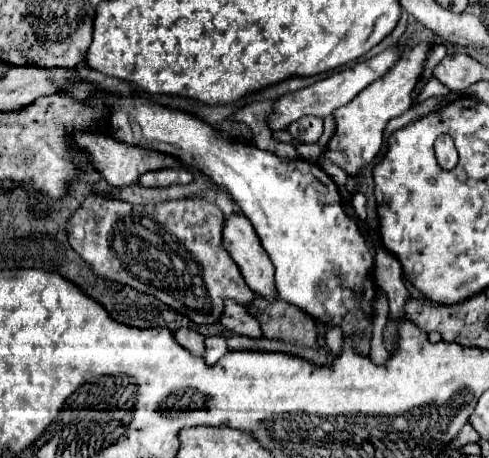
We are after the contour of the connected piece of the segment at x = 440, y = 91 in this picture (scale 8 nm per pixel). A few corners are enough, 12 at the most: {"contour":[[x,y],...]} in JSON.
{"contour":[[432,77],[412,106],[430,97],[445,98],[450,90]]}

